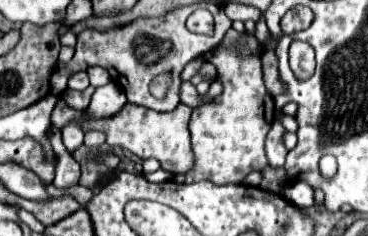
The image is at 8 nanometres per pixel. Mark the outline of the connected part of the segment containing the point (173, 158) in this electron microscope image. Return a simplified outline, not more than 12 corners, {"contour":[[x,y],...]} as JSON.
{"contour":[[125,105],[91,121],[111,147],[155,157],[173,175],[193,165],[191,107]]}

